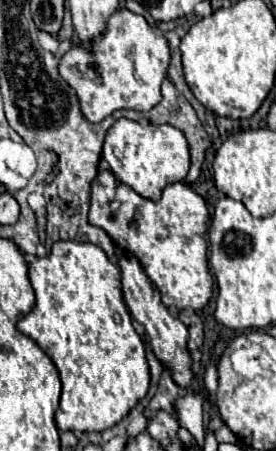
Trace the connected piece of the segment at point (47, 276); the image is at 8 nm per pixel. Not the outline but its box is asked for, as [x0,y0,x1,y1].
[17,241,149,431]

